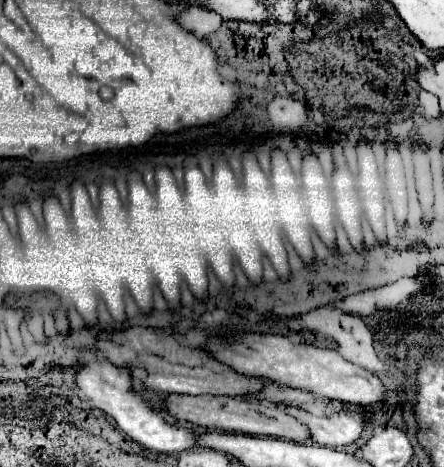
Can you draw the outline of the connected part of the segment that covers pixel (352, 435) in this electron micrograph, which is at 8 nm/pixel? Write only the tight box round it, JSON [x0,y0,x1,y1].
[285,407,363,447]

